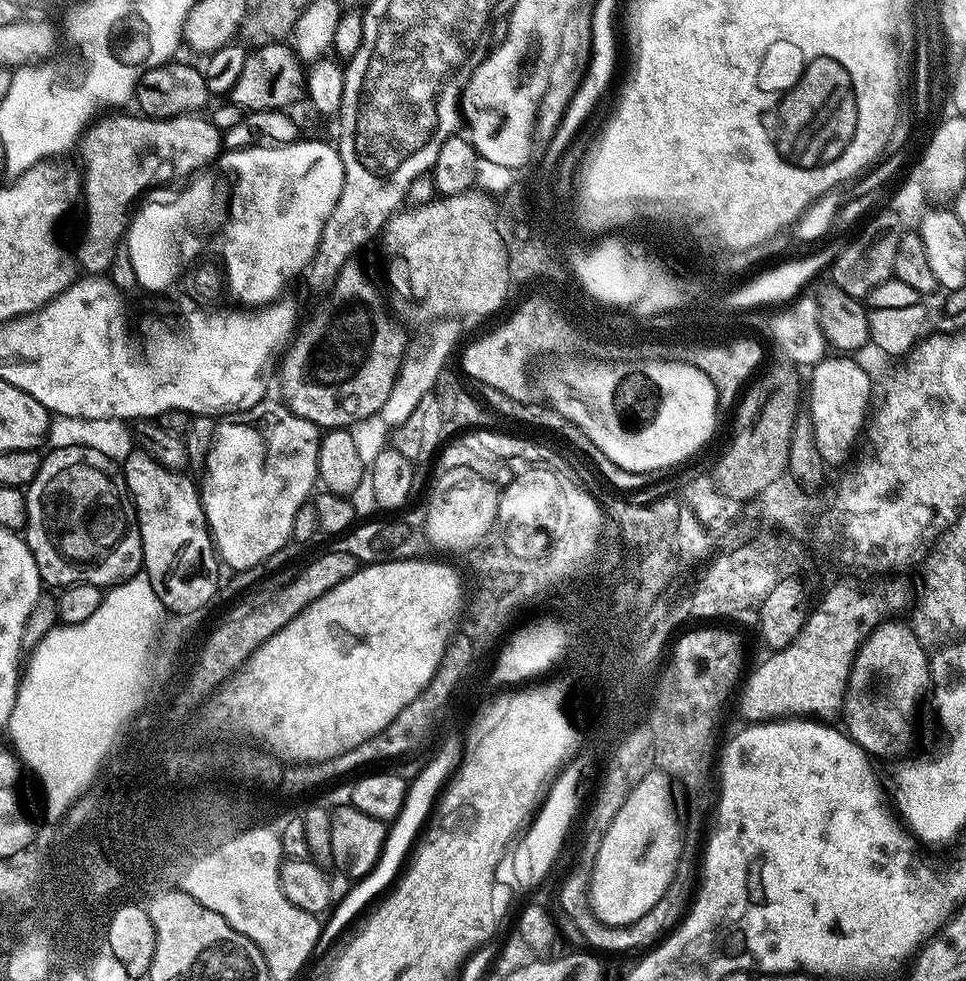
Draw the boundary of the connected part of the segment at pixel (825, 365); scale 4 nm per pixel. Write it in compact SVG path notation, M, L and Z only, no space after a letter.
M832 354L811 369L812 381L806 384L806 409L812 416L813 436L825 465L840 464L852 456L867 414L867 400L874 380L856 361L844 354Z

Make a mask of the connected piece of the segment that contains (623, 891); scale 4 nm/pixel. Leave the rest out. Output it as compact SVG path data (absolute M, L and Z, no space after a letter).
M648 776L640 788L633 792L631 799L625 796L618 814L614 814L614 818L606 824L604 830L604 834L599 837L601 850L594 862L590 885L592 913L604 924L626 926L630 922L638 922L638 918L646 914L646 910L654 910L654 906L658 906L658 898L666 894L678 870L682 847L682 818L675 817L672 813L668 781L664 776Z

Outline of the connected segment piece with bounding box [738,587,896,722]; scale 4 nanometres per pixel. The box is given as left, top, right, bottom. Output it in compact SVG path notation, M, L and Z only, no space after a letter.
M836 588L825 602L819 602L809 611L808 618L801 632L793 638L783 651L773 651L752 673L742 680L740 694L740 716L744 722L775 722L781 718L819 718L821 721L831 721L831 716L841 711L844 706L844 695L848 689L848 679L852 663L856 657L860 637L872 628L879 620L882 610L888 601L896 596L895 588L886 593L878 591L872 595L863 595L855 588Z

